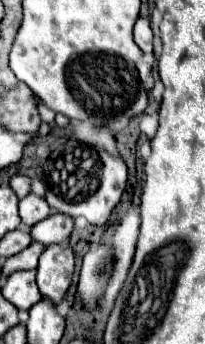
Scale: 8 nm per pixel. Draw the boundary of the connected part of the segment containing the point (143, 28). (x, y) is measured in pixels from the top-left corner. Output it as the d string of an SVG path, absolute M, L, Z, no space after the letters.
M138 18L134 24L134 40L142 52L152 52L152 28L148 18Z

